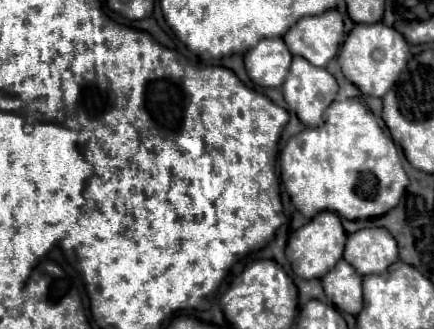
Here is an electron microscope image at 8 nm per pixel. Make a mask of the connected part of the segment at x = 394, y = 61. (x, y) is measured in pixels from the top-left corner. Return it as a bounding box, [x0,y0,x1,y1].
[338,23,410,97]

